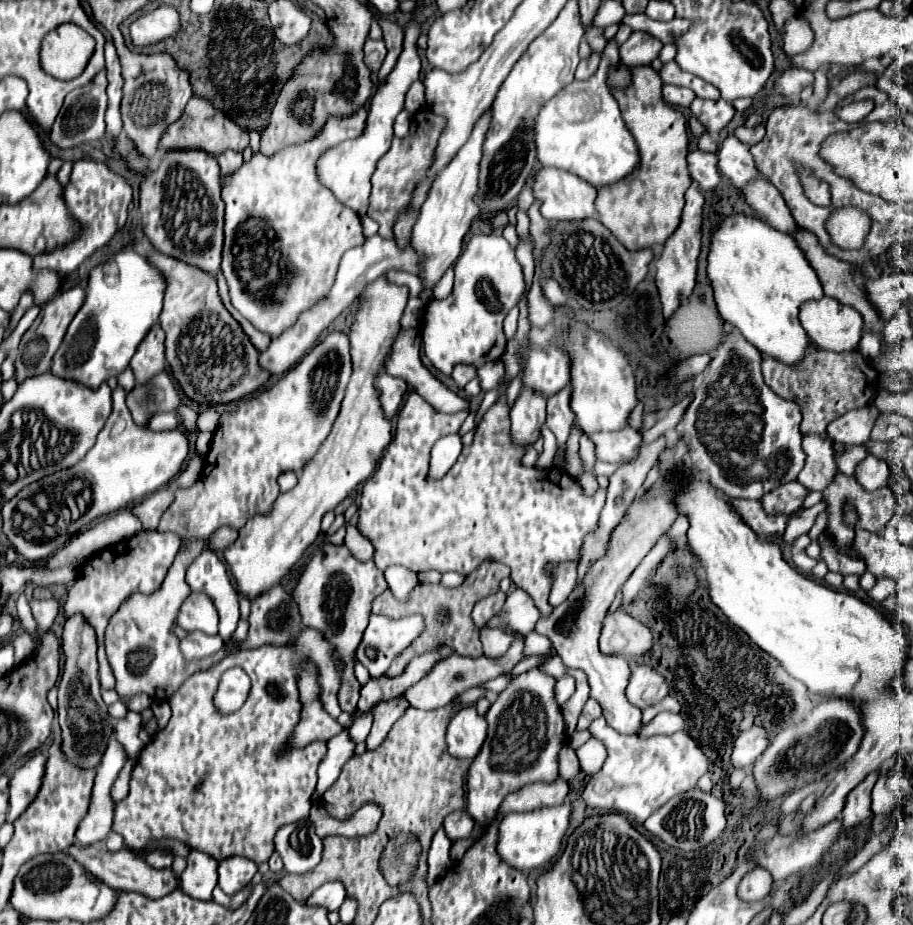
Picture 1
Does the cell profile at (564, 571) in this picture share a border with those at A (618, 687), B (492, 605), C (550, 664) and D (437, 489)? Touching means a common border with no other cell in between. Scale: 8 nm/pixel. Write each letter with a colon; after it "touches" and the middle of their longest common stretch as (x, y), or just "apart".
A: touches (566, 599)
B: apart
C: apart
D: touches (549, 590)

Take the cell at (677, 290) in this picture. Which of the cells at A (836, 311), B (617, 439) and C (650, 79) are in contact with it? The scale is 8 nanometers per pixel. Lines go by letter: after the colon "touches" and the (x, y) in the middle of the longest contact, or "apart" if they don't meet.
A: apart
B: apart
C: touches (680, 213)

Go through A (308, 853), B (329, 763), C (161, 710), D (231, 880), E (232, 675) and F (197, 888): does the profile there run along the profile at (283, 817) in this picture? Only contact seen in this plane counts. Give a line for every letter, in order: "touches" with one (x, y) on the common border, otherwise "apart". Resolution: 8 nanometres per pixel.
A: touches (284, 825)
B: touches (317, 770)
C: touches (169, 718)
D: touches (242, 856)
E: touches (218, 685)
F: touches (206, 853)

